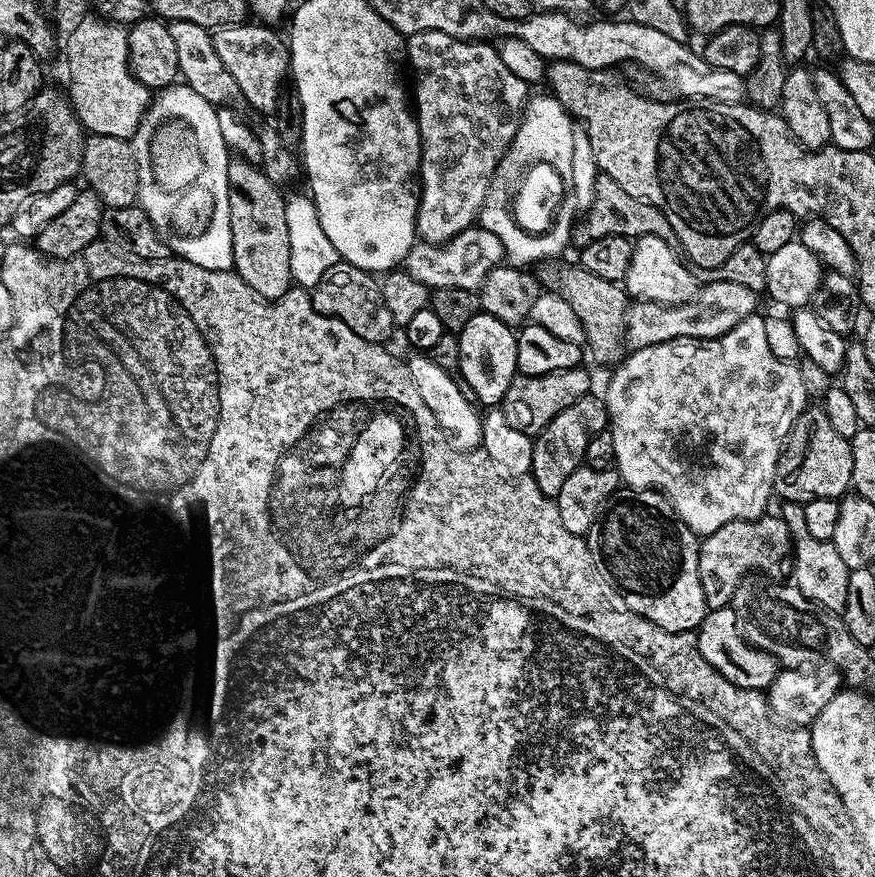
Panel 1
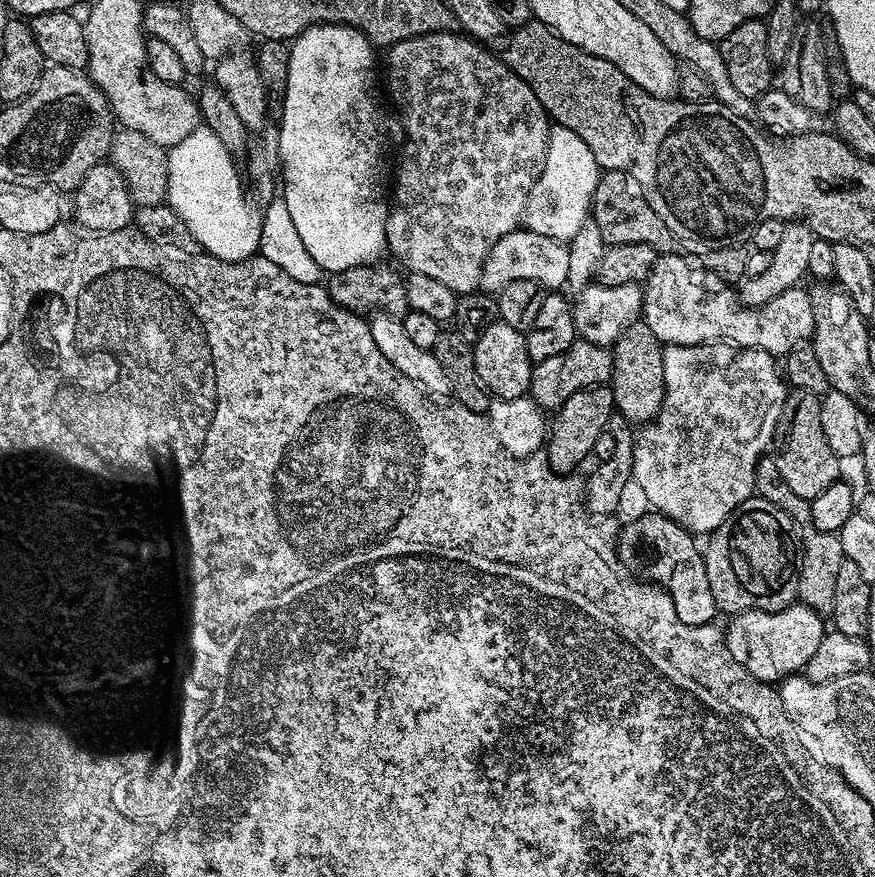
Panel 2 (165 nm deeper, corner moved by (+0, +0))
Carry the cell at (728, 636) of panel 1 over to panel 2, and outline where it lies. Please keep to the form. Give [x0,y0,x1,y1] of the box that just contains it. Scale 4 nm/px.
[726,602,826,682]

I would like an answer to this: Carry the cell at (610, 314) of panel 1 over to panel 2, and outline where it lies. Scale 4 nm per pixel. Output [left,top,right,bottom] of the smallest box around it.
[610,322,664,426]

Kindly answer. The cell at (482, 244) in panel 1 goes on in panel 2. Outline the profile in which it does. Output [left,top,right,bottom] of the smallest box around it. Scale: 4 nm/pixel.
[480,230,570,294]

